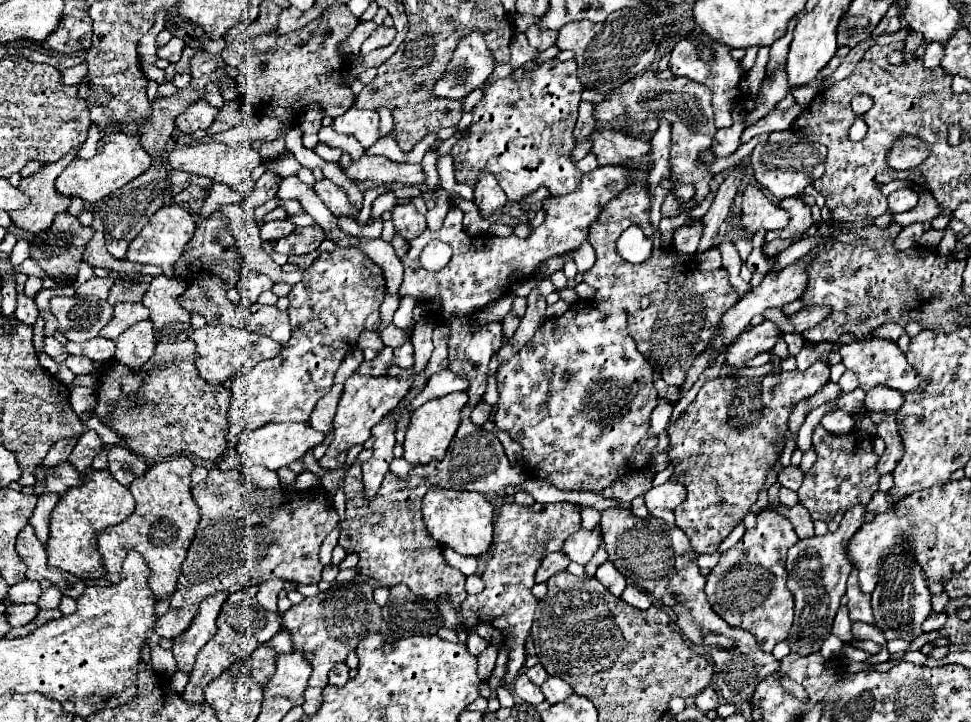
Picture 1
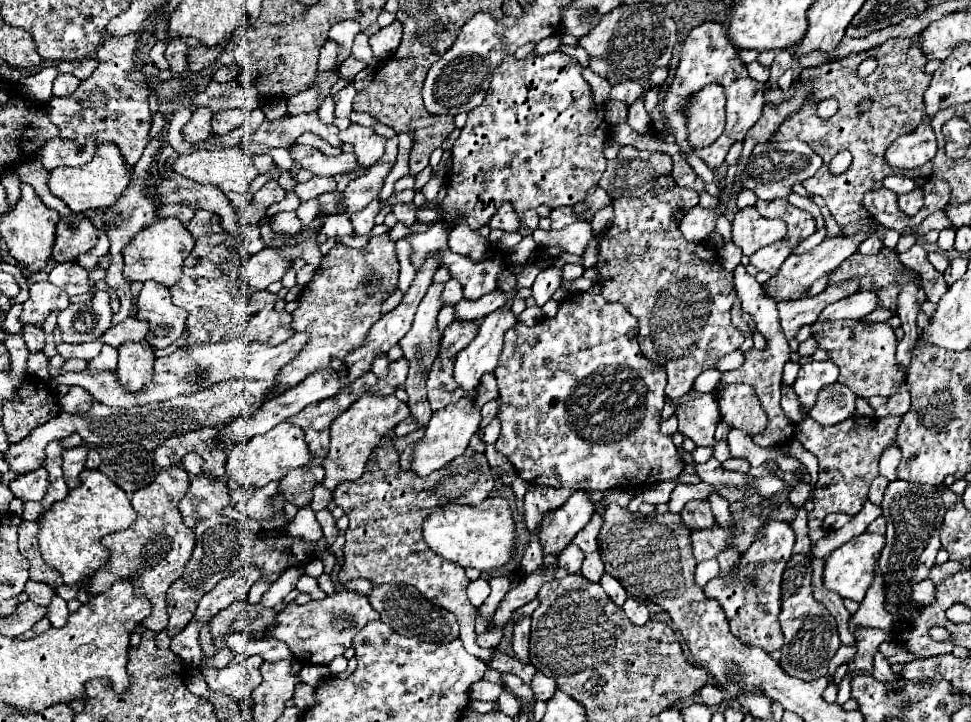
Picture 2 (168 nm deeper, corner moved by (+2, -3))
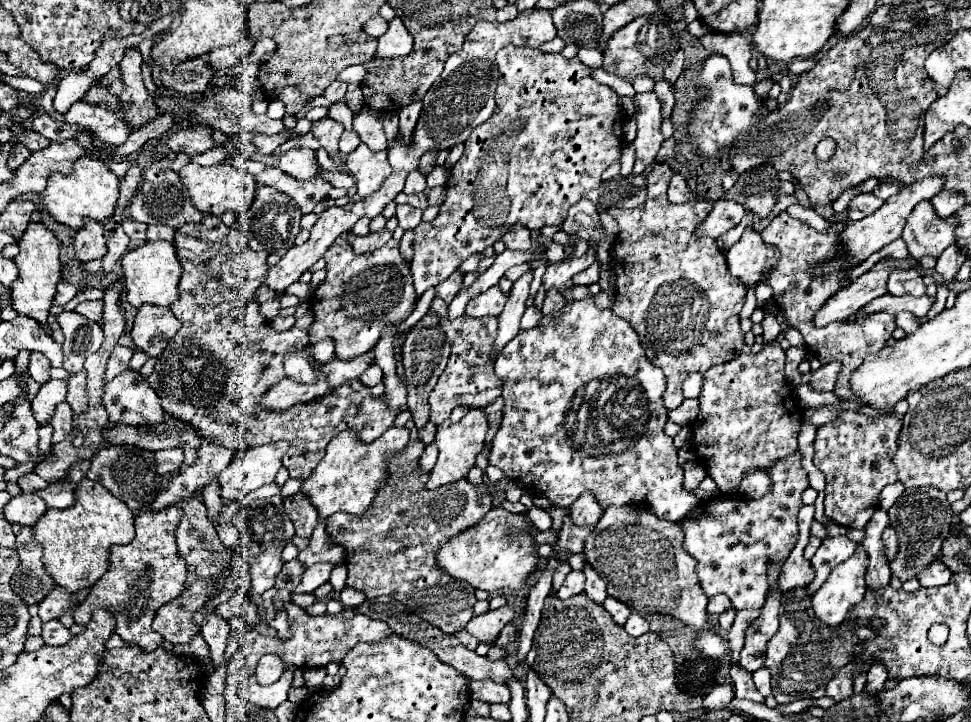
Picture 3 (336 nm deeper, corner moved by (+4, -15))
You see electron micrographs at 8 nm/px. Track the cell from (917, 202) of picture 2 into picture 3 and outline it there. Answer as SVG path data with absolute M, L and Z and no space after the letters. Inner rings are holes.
M918 202L910 212L902 232L910 256L914 260L920 260L922 256L938 258L944 248L954 244L954 224L954 216L940 220L930 202Z

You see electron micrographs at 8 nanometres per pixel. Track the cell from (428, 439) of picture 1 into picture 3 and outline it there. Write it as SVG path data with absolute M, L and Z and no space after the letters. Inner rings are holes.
M468 410L468 414L458 422L450 422L450 420L444 420L440 426L438 426L438 432L436 432L436 446L438 446L438 460L434 464L434 468L430 470L430 476L428 476L428 482L426 482L426 488L432 490L432 488L440 488L448 482L456 482L460 478L466 478L468 470L474 466L474 460L476 460L476 454L482 450L484 446L484 434L488 430L488 422L486 422L486 414L482 410Z

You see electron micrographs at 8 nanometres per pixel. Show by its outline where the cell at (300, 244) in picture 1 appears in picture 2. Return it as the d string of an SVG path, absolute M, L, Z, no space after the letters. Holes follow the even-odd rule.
M342 214L340 216L328 216L322 230L324 230L324 240L328 240L332 236L352 236L354 234L350 216L342 216Z

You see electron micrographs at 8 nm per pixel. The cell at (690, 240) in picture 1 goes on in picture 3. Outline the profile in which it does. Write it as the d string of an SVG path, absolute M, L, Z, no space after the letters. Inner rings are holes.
M716 200L712 212L694 230L696 238L720 238L724 232L734 228L744 216L744 208L732 200Z

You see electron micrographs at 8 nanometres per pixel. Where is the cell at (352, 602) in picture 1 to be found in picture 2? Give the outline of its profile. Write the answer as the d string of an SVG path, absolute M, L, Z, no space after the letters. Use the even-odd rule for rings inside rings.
M342 590L324 600L312 600L306 606L290 602L284 612L276 616L274 626L268 630L268 636L288 644L294 658L300 664L330 664L334 656L344 654L352 646L352 638L366 626L370 620L378 620L380 614L370 606L368 596Z

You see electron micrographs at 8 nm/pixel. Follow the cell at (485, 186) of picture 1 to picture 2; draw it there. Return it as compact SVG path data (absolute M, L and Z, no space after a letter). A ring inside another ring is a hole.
M506 202L496 216L492 216L492 220L488 222L490 228L500 228L504 232L516 232L520 228L520 216L514 212L514 208Z

